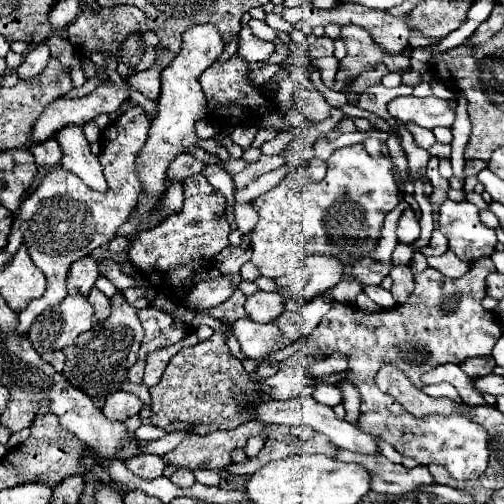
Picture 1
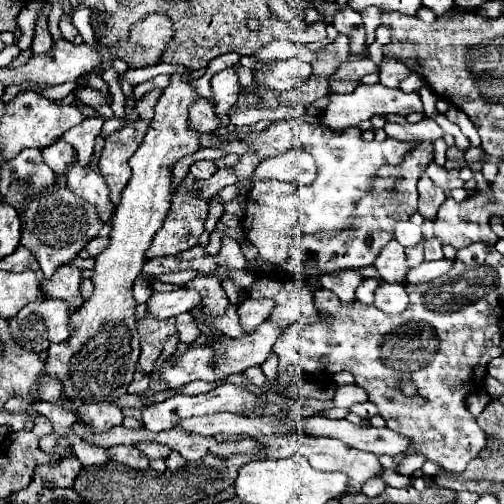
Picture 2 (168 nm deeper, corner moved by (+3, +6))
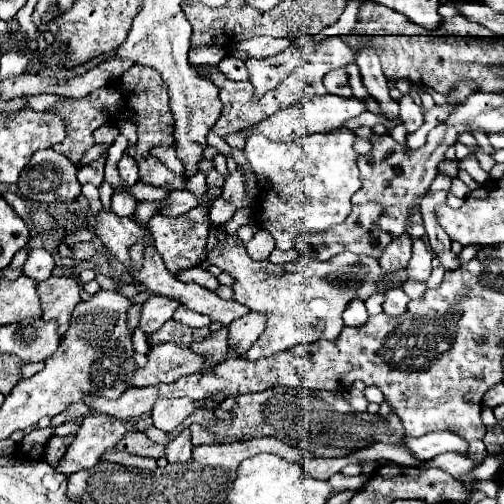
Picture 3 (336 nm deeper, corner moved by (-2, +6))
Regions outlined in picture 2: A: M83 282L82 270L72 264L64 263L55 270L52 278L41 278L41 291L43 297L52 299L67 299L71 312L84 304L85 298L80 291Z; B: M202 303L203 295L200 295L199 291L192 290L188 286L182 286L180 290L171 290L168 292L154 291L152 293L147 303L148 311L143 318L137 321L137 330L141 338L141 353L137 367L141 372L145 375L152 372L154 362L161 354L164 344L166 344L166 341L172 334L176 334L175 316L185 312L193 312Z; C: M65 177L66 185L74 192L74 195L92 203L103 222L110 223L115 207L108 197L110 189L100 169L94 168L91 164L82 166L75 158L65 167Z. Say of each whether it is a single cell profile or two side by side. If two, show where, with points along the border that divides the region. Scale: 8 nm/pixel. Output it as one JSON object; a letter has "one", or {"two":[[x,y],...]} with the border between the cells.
{"A":"one","B":{"two":[[147,312],[161,318],[174,317]]},"C":"one"}

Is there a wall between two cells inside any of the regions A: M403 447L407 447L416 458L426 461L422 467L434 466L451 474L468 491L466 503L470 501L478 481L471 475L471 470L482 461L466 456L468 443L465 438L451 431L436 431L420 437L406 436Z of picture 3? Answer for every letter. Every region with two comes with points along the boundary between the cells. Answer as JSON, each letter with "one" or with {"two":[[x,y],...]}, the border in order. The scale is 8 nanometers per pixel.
{"A":{"two":[[465,455],[455,452],[443,452],[426,462]]}}

